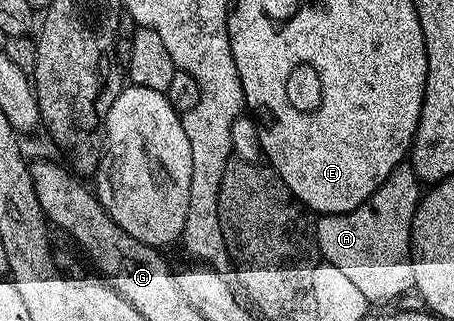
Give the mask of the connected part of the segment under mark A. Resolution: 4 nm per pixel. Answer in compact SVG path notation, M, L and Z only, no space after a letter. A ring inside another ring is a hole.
M401 165L395 174L384 182L358 209L345 215L326 215L315 220L316 239L320 242L321 256L327 262L342 269L351 281L354 281L362 293L368 298L369 304L388 303L399 295L410 292L416 286L416 261L412 241L412 225L416 221L416 211L420 208L422 198L421 180L411 166Z

